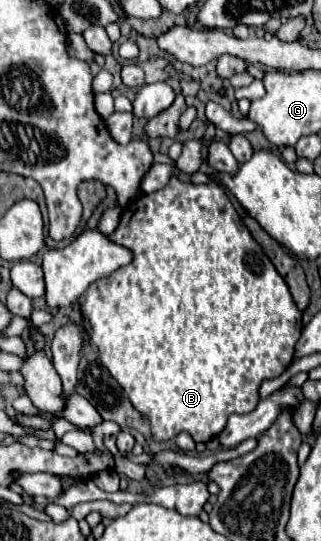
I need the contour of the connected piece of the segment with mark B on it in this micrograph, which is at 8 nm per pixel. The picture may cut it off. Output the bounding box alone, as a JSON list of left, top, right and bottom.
[82,176,302,442]

